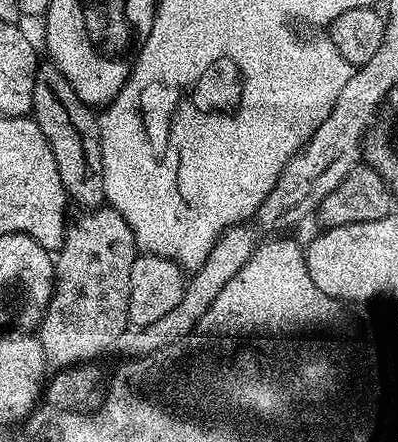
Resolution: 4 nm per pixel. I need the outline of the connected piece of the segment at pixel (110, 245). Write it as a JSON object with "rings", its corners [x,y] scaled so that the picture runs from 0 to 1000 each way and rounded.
{"rings":[[[229,471],[209,484],[198,495],[171,500],[168,523],[158,529],[158,559],[136,577],[138,597],[138,654],[128,658],[128,686],[118,690],[118,706],[111,724],[93,740],[93,762],[103,787],[108,790],[108,808],[121,821],[128,819],[138,833],[183,830],[198,821],[226,821],[239,814],[246,801],[259,801],[289,771],[307,767],[324,747],[324,620],[334,615],[334,597],[344,581],[344,559],[339,554],[339,536],[324,516],[324,507],[314,507],[314,498],[291,475],[276,471]]]}

